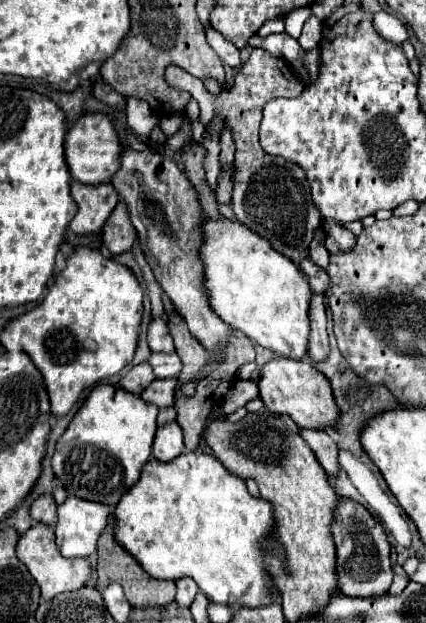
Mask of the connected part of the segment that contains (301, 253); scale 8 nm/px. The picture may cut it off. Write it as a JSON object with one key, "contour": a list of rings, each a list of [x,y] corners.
{"contour":[[[253,49],[247,63],[235,75],[235,83],[229,91],[219,95],[209,93],[203,81],[189,75],[187,71],[169,65],[165,71],[165,81],[169,87],[179,91],[189,91],[201,107],[199,121],[207,131],[227,129],[235,141],[235,189],[233,189],[233,211],[235,217],[247,225],[251,231],[267,237],[277,253],[291,257],[295,263],[309,257],[309,245],[313,241],[315,229],[319,227],[321,213],[311,199],[311,187],[303,169],[283,157],[267,155],[259,143],[259,125],[263,117],[263,107],[277,97],[299,97],[305,85],[297,79],[295,69],[279,57],[271,57],[265,49]]]}

